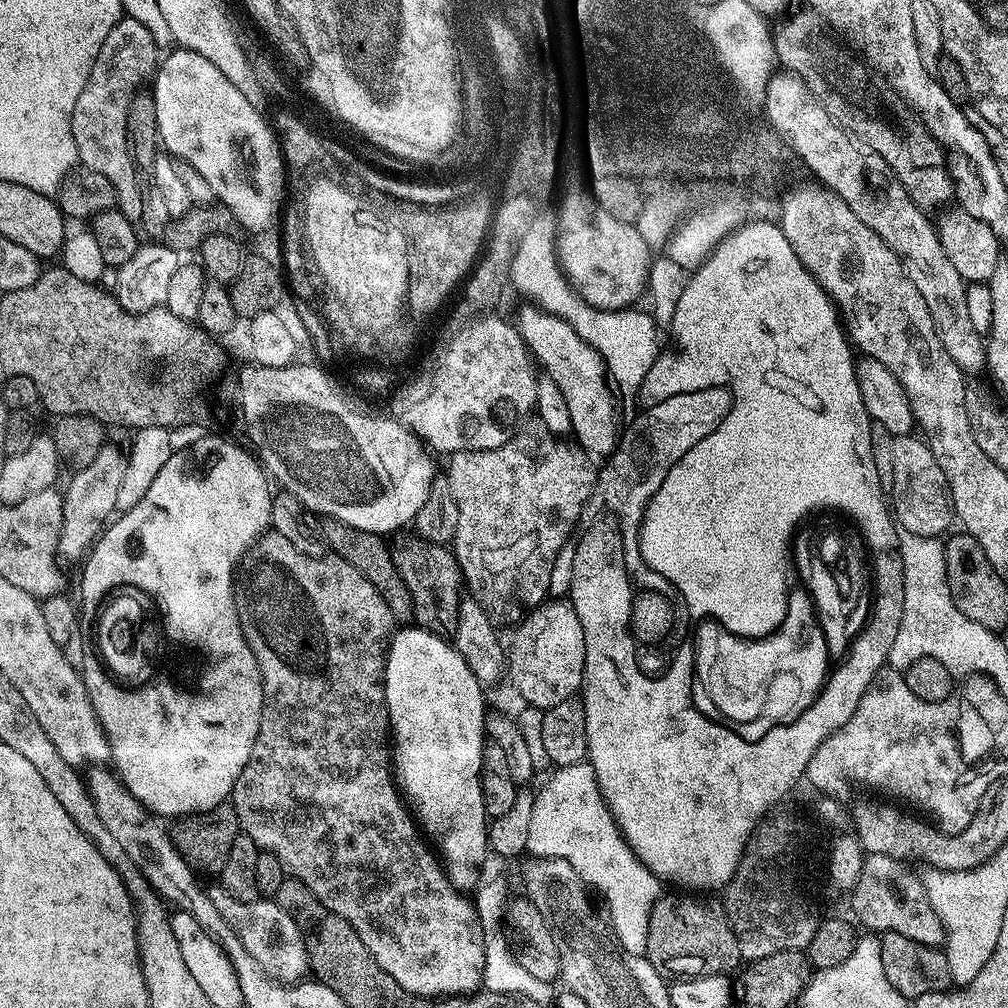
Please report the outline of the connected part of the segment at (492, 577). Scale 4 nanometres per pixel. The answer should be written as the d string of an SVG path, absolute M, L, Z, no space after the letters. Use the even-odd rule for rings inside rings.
M545 430L520 432L509 444L501 443L497 447L477 450L475 452L458 452L451 457L452 465L448 468L446 479L448 489L452 492L452 497L457 503L458 518L460 519L460 525L457 528L454 539L456 563L460 565L460 575L466 581L466 588L468 584L469 590L472 591L469 592L471 599L477 600L480 603L482 610L492 619L492 623L497 626L503 626L511 616L514 618L513 621L519 622L524 619L529 610L535 608L538 604L545 603L554 562L558 558L558 554L569 543L568 535L572 531L574 531L573 533L577 531L576 523L579 522L584 508L587 509L589 507L588 498L592 491L595 490L597 469L594 467L594 463L587 458L583 449L572 442L567 444L566 441L568 440L561 438L559 435L552 435Z

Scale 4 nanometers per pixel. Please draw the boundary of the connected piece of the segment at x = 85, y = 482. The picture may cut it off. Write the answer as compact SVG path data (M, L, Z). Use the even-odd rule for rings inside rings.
M106 446L98 454L98 458L94 458L94 462L90 462L90 466L79 469L73 475L76 477L69 482L68 489L63 489L62 492L64 521L60 532L59 555L61 557L80 555L83 557L91 549L102 531L102 525L117 511L118 486L122 486L125 471L126 456L112 446Z

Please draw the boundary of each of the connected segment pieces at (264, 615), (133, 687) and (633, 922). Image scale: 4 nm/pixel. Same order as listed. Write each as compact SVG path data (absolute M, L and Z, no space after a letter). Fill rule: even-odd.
M275 530L269 531L263 539L244 553L234 572L234 591L238 622L258 662L264 687L264 709L258 738L254 742L254 750L242 774L238 774L238 782L234 782L230 797L241 833L249 836L261 852L274 854L274 858L282 862L285 873L291 879L304 883L318 898L318 902L322 902L322 906L346 918L346 922L350 922L358 938L362 938L366 950L370 950L374 962L378 962L378 966L382 966L382 970L386 970L386 974L390 974L390 978L394 978L394 982L398 982L402 990L425 998L466 996L475 993L484 982L484 936L476 905L469 897L468 900L464 897L467 895L463 891L457 890L452 885L437 853L426 843L413 813L406 807L398 791L394 768L390 763L390 725L383 678L388 645L394 635L394 627L392 628L394 617L390 606L386 606L384 595L355 566L342 557L335 554L309 556L305 549L290 542L290 538L278 534Z
M132 580L108 584L108 588L100 592L100 600L96 600L96 608L92 608L92 620L88 620L88 628L82 633L82 644L92 644L92 660L96 660L100 676L104 676L116 692L144 692L146 685L147 688L172 688L172 692L180 692L180 696L192 696L192 692L200 692L200 680L204 680L204 668L208 668L208 656L204 656L196 644L184 644L184 640L176 640L176 636L168 632L168 616L164 616L164 608L160 608L160 596L148 592L148 588L140 588L140 584L132 584ZM116 668L125 671L128 680L123 680ZM143 671L149 672L151 678L145 679Z
M587 762L562 765L553 772L556 773L541 788L535 789L527 851L535 857L553 856L570 862L585 884L604 892L608 899L606 916L620 945L630 954L644 956L650 914L662 895L662 881L625 843L612 812L600 797L592 765Z

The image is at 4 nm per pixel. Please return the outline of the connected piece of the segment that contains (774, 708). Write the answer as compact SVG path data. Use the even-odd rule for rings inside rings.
M793 587L788 593L788 609L780 627L768 636L760 639L744 639L732 632L717 630L708 632L709 625L697 624L694 633L694 676L698 688L708 695L708 700L721 712L729 725L764 724L775 726L801 713L816 698L817 692L824 687L824 681L829 675L828 638L820 627L818 613L812 603L811 596L803 587Z

